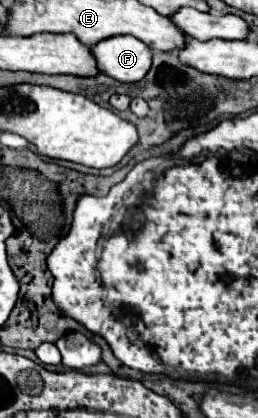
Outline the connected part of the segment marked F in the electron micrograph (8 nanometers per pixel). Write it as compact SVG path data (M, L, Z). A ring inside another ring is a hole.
M112 36L90 48L98 70L120 82L138 82L150 70L150 48L132 36Z

